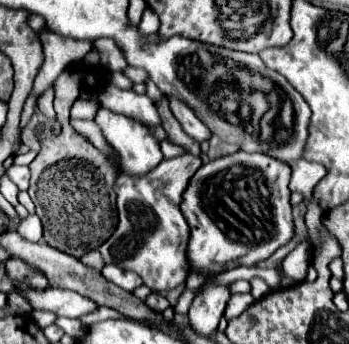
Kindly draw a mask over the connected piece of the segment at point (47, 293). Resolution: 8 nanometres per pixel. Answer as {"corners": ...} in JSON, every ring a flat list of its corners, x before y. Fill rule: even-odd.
{"corners":[[46,288,42,292,24,292,32,308,52,310,58,316,66,318,82,318,94,310,98,310,98,304,82,294,74,294,74,290,62,290,62,288]]}

